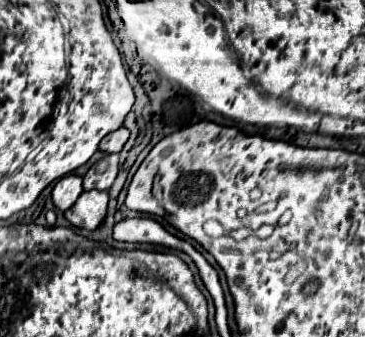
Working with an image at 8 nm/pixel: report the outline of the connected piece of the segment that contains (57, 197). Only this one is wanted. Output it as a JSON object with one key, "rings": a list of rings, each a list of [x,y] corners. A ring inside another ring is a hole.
{"rings":[[[66,175],[52,189],[52,201],[60,211],[68,211],[82,195],[82,177]]]}

